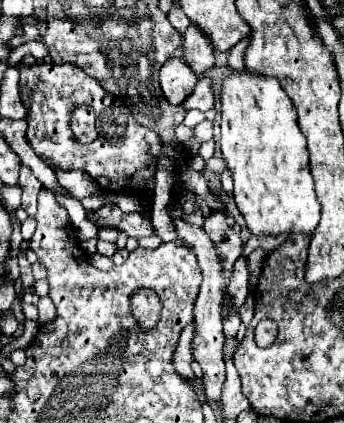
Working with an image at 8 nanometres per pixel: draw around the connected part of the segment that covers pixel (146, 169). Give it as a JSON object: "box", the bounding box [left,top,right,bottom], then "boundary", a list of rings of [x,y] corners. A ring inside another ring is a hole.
{"box":[16,63,188,195],"boundary":[[[34,63],[16,65],[20,69],[20,95],[26,105],[26,139],[38,157],[50,161],[56,169],[86,171],[102,191],[120,191],[130,195],[144,195],[154,191],[154,175],[160,157],[168,157],[180,173],[188,165],[188,153],[182,145],[164,143],[156,131],[144,129],[136,123],[130,109],[114,95],[104,91],[98,81],[82,73],[74,65]],[[74,105],[92,105],[96,111],[96,129],[102,137],[96,143],[80,144],[68,127],[68,115]]]}

